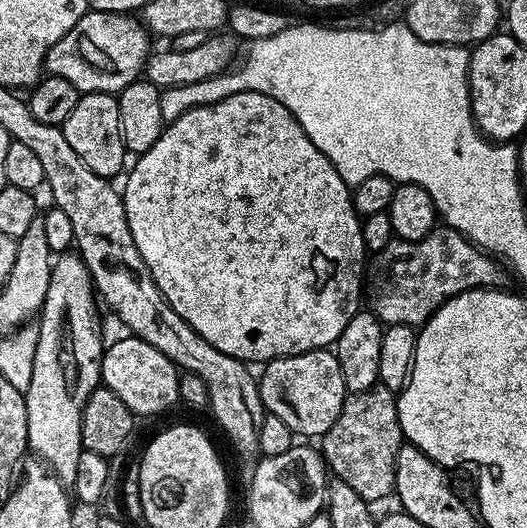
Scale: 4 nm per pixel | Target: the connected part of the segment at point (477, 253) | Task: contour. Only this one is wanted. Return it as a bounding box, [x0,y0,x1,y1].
[363,228,506,328]

